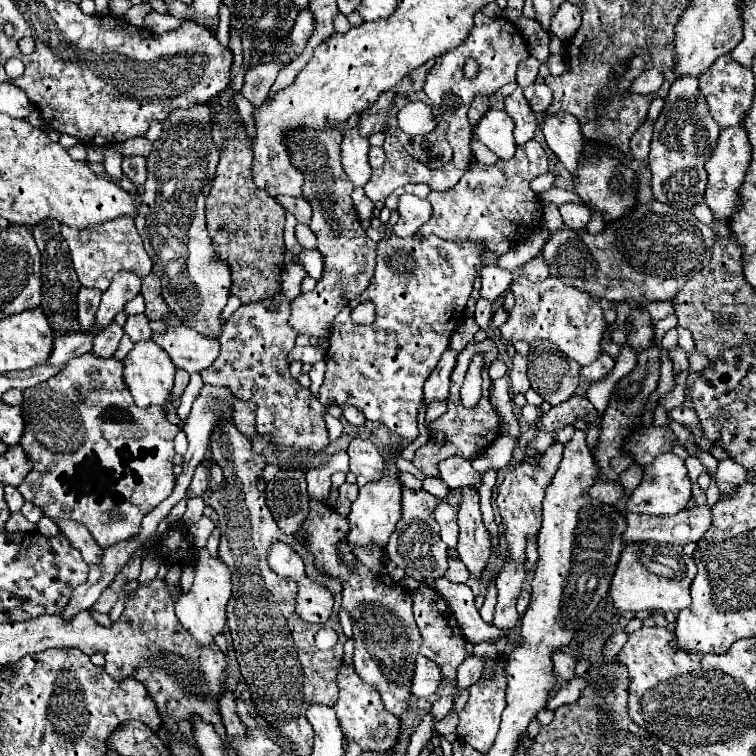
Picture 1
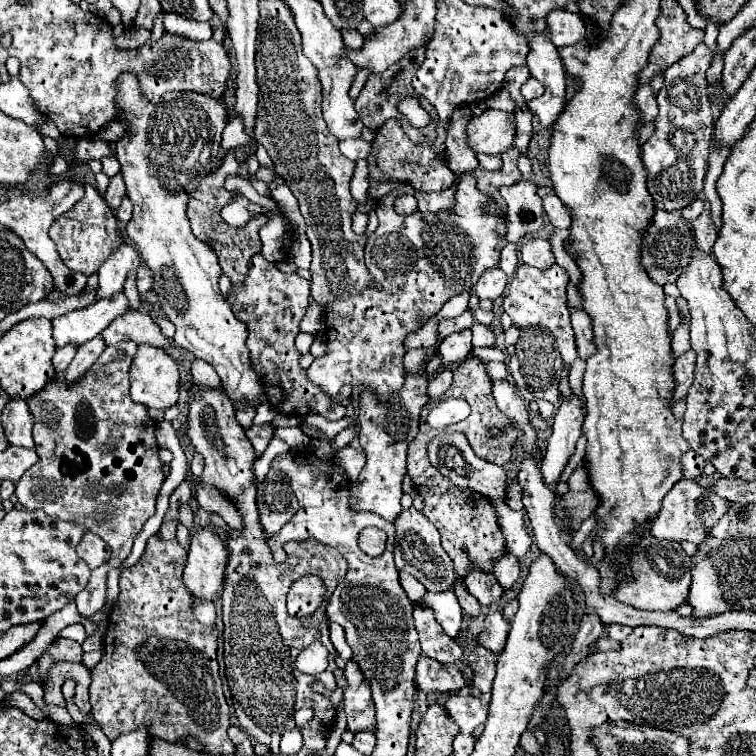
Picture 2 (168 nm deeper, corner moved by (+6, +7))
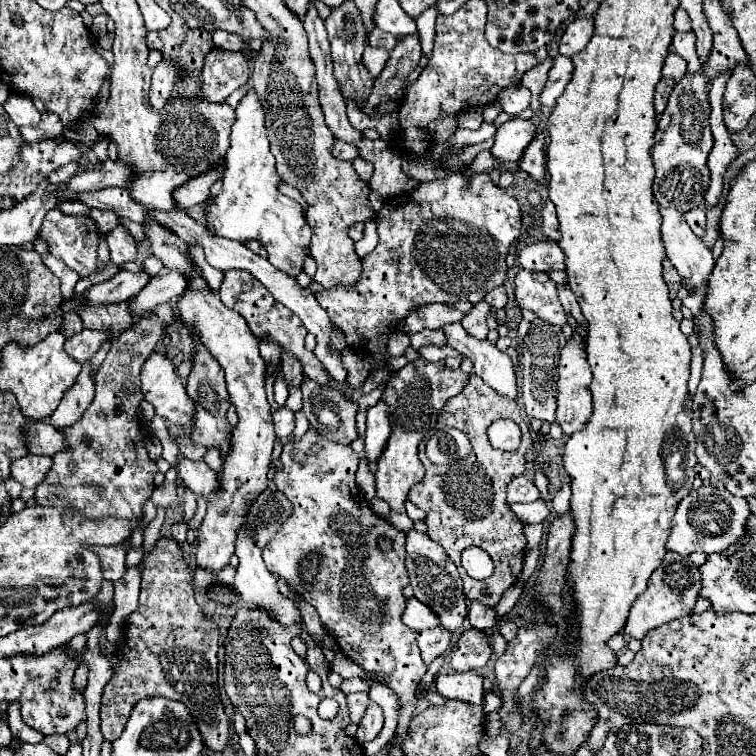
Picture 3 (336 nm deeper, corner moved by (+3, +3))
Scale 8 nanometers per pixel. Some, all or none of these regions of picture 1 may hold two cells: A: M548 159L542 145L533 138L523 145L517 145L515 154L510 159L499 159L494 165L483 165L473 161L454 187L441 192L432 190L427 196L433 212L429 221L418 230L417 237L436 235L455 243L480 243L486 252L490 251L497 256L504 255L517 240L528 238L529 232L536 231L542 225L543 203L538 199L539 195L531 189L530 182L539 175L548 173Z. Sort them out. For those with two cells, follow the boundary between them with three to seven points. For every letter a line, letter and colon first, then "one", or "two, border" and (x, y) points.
A: one

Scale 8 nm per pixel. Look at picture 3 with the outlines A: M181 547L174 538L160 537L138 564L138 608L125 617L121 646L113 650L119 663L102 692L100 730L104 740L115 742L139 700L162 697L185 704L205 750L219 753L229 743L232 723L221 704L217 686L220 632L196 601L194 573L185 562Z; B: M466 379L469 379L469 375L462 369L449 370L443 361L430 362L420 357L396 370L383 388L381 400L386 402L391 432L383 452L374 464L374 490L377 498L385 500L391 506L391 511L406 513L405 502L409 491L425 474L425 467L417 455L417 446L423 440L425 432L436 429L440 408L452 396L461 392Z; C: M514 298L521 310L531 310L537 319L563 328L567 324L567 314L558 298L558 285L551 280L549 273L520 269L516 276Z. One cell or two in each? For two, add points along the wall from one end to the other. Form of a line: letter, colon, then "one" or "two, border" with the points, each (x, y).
A: one
B: one
C: one

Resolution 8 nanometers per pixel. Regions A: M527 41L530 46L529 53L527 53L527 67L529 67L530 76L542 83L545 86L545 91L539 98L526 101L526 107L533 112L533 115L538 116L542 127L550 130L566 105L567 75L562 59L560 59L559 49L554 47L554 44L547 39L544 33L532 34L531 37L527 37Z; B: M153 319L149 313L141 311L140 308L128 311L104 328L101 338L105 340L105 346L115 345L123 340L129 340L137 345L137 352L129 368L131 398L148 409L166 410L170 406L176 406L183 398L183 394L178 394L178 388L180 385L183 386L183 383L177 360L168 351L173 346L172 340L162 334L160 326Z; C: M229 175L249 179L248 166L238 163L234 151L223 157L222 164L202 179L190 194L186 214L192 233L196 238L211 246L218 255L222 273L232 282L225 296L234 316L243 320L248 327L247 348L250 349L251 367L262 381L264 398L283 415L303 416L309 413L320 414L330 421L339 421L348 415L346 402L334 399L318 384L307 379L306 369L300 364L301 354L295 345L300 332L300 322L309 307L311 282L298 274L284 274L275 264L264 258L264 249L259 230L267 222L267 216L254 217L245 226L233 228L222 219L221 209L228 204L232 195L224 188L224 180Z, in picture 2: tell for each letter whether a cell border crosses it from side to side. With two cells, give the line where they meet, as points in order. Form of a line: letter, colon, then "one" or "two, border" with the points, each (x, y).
A: one
B: two, border (137, 345), (140, 343), (150, 343), (167, 351)
C: two, border (263, 252), (256, 253), (249, 260), (243, 280), (239, 284), (232, 285)

